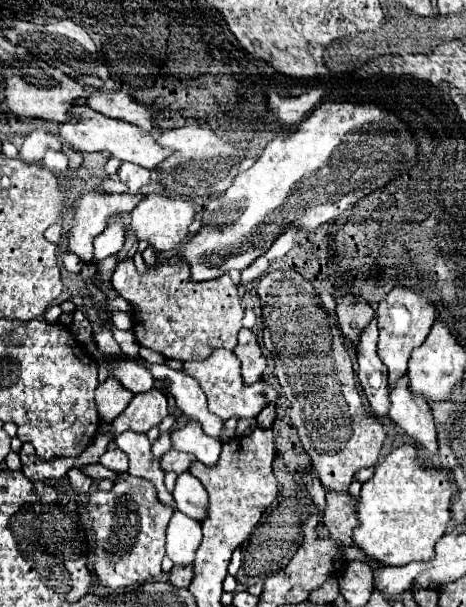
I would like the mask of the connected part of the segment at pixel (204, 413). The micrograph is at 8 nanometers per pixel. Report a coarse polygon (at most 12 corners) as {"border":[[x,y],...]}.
{"border":[[167,364],[143,366],[167,390],[177,408],[219,438],[223,420],[207,408],[199,382]]}

